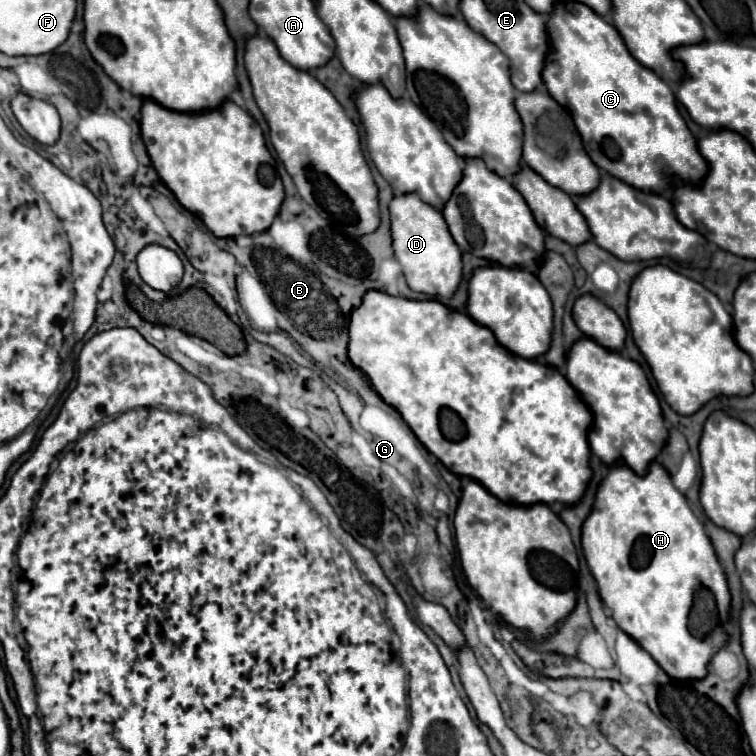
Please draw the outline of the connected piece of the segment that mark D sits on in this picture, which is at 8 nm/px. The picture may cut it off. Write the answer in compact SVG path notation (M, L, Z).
M417 194L395 196L389 204L389 212L395 258L403 268L409 288L415 292L423 292L427 296L437 296L441 300L451 298L459 288L463 264L459 246L455 246L455 240L451 238L451 234L447 234L443 214L435 210L431 204L423 202Z

